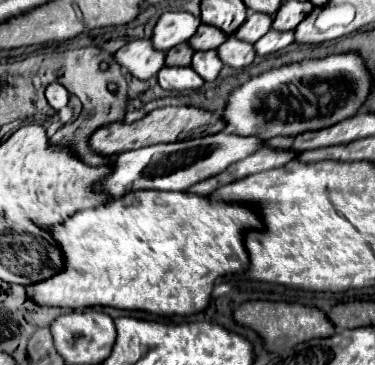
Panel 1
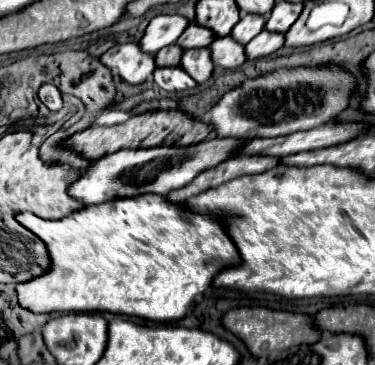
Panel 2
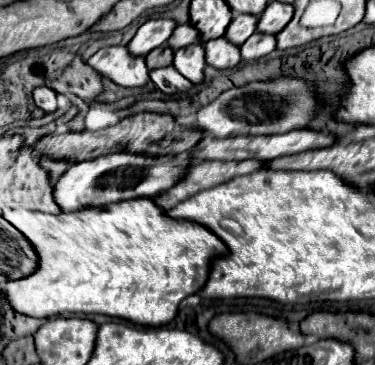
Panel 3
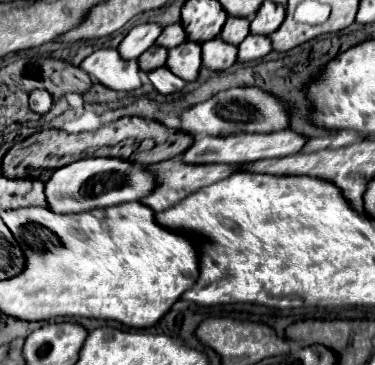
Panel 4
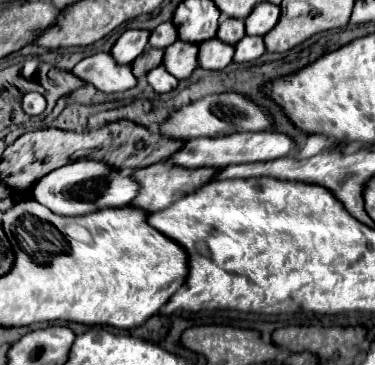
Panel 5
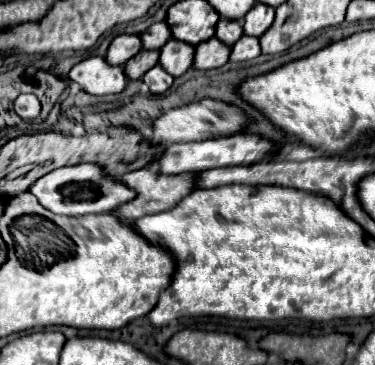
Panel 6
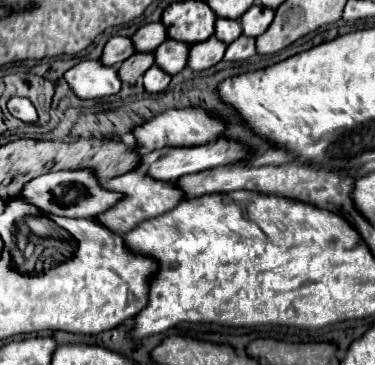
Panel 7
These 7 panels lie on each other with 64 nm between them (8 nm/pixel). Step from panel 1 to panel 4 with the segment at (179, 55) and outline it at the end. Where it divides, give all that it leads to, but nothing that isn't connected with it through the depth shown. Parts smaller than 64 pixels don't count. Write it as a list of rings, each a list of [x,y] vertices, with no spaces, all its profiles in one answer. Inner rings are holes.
[[[152,46],[148,48],[148,52],[144,52],[138,62],[140,62],[140,68],[144,68],[144,72],[150,72],[150,70],[156,70],[160,66],[164,66],[168,60],[168,50],[166,48],[160,48],[160,46]]]

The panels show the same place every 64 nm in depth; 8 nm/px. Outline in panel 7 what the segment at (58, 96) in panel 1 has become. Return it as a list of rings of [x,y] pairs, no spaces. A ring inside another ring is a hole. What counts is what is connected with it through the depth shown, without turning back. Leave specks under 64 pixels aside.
[[[14,96],[8,102],[8,110],[12,112],[12,116],[16,116],[22,122],[36,122],[38,120],[38,112],[36,106],[32,104],[32,100],[24,98],[24,96]]]

